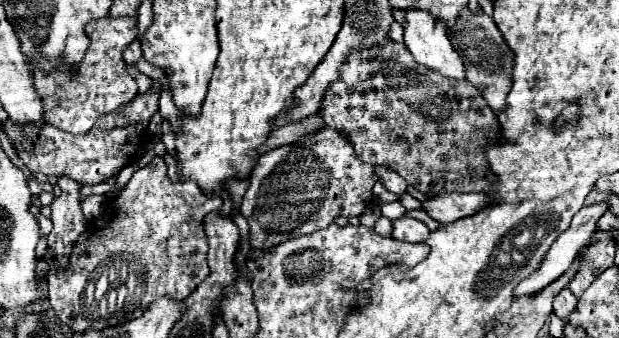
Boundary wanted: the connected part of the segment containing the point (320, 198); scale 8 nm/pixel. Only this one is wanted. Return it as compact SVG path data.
M332 127L264 153L252 171L250 187L240 205L240 213L250 223L250 245L254 249L264 251L288 239L310 235L318 229L324 229L338 216L350 218L362 215L362 211L374 203L372 189L376 181L378 177L374 173L374 167L370 163L360 161L352 143L348 143L348 139L340 135L340 131L332 131Z

